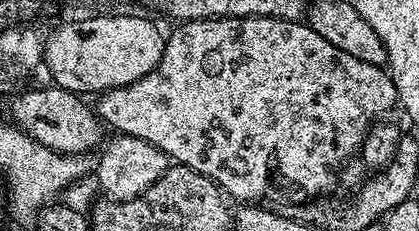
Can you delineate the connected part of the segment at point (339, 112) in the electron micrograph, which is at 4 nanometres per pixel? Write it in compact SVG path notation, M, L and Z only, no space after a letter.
M218 16L214 19L187 20L179 23L174 33L165 37L166 45L162 51L162 57L158 67L154 68L144 78L140 78L131 84L125 84L122 88L113 88L101 93L97 97L96 111L98 119L103 125L114 127L115 133L142 138L144 142L152 142L152 146L169 156L176 164L190 167L192 171L198 171L221 188L231 201L258 202L266 192L270 184L270 167L274 160L278 160L278 172L290 184L295 184L302 192L307 192L307 197L314 198L317 192L326 192L335 186L346 160L353 157L361 149L366 135L370 133L370 127L382 117L387 115L390 107L398 104L398 95L394 80L385 67L377 64L369 64L344 50L332 46L331 42L322 38L316 30L310 28L309 23L299 20L281 20L276 17L234 17Z

